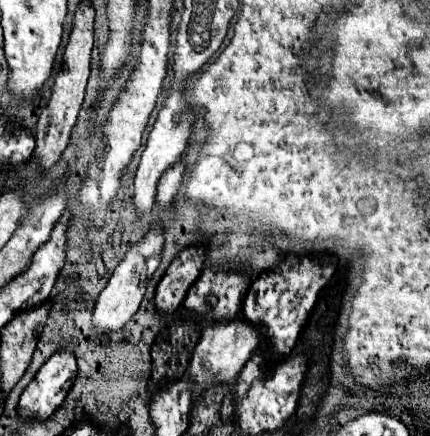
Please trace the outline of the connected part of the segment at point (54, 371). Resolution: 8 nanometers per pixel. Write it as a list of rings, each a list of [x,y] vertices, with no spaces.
[[[68,351],[54,353],[20,395],[20,419],[48,419],[64,403],[76,377],[76,359]]]

